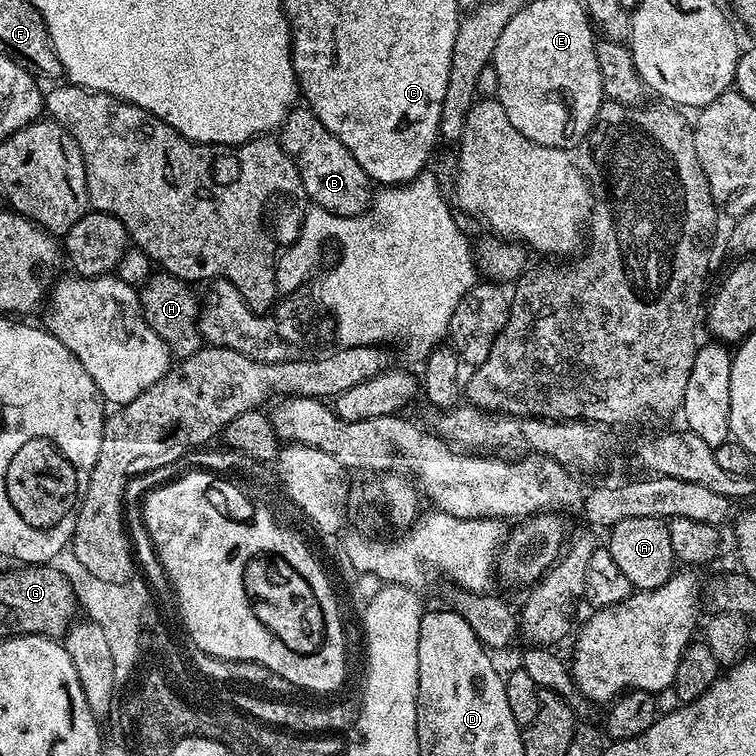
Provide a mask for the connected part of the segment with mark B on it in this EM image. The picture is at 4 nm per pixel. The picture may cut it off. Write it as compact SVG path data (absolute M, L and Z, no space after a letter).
M297 106L288 113L278 129L278 139L284 152L296 164L304 195L317 208L325 208L336 216L362 216L374 199L374 184L366 170L358 166L358 158L342 146L326 126L307 106Z

